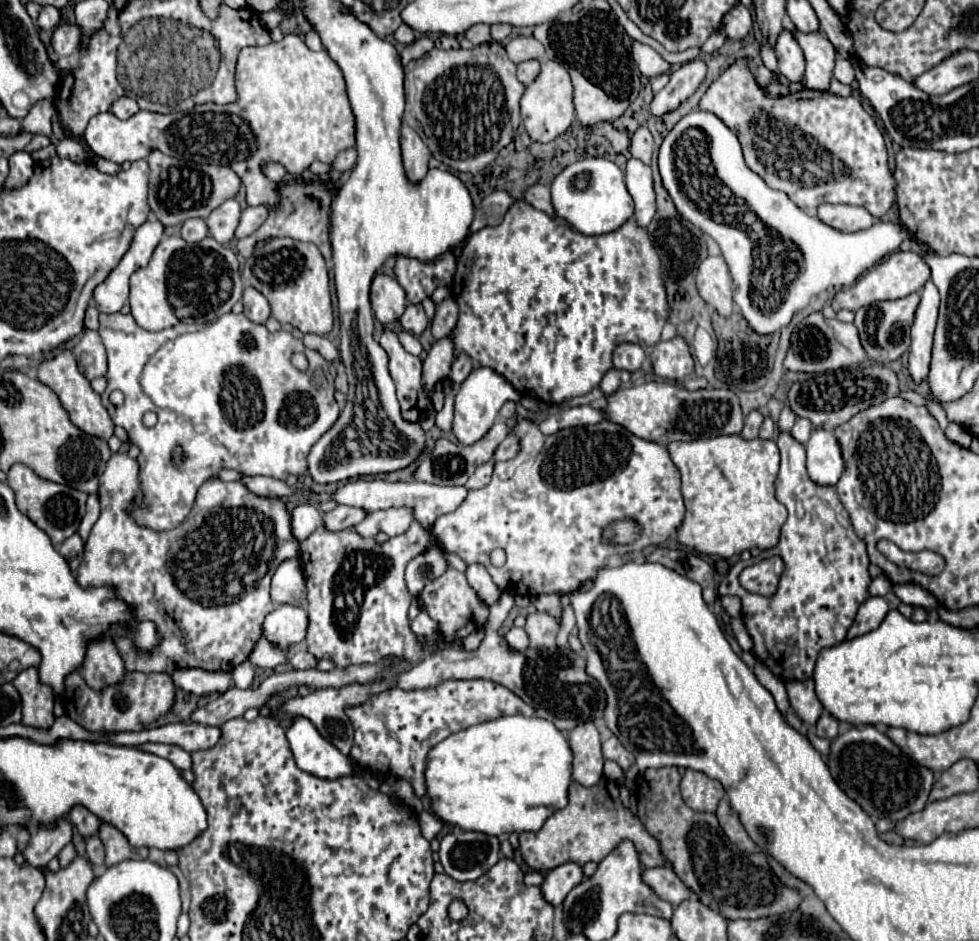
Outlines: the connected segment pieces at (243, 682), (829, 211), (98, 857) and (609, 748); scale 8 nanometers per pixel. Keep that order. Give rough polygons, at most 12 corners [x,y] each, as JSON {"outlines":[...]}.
{"outlines":[[[244,661],[230,671],[236,687],[250,687],[254,665]],[[856,205],[818,207],[818,219],[838,231],[860,231],[874,217]],[[98,835],[86,841],[92,865],[104,865],[104,845]],[[614,735],[602,743],[604,759],[616,761],[624,771],[634,765]]]}

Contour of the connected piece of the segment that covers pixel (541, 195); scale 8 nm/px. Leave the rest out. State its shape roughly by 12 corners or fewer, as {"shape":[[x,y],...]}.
{"shape":[[534,185],[526,191],[532,207],[548,213],[556,221],[562,219],[554,213],[550,189],[546,185]]}

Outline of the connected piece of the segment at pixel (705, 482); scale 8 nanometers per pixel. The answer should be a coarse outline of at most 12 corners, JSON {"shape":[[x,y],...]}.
{"shape":[[740,435],[666,445],[676,541],[732,557],[778,543],[778,447]]}

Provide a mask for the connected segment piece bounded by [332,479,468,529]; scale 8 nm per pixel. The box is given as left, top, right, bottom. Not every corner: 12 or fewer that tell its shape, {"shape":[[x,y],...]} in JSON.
{"shape":[[356,479],[336,503],[368,513],[408,507],[426,529],[458,509],[466,487]]}

